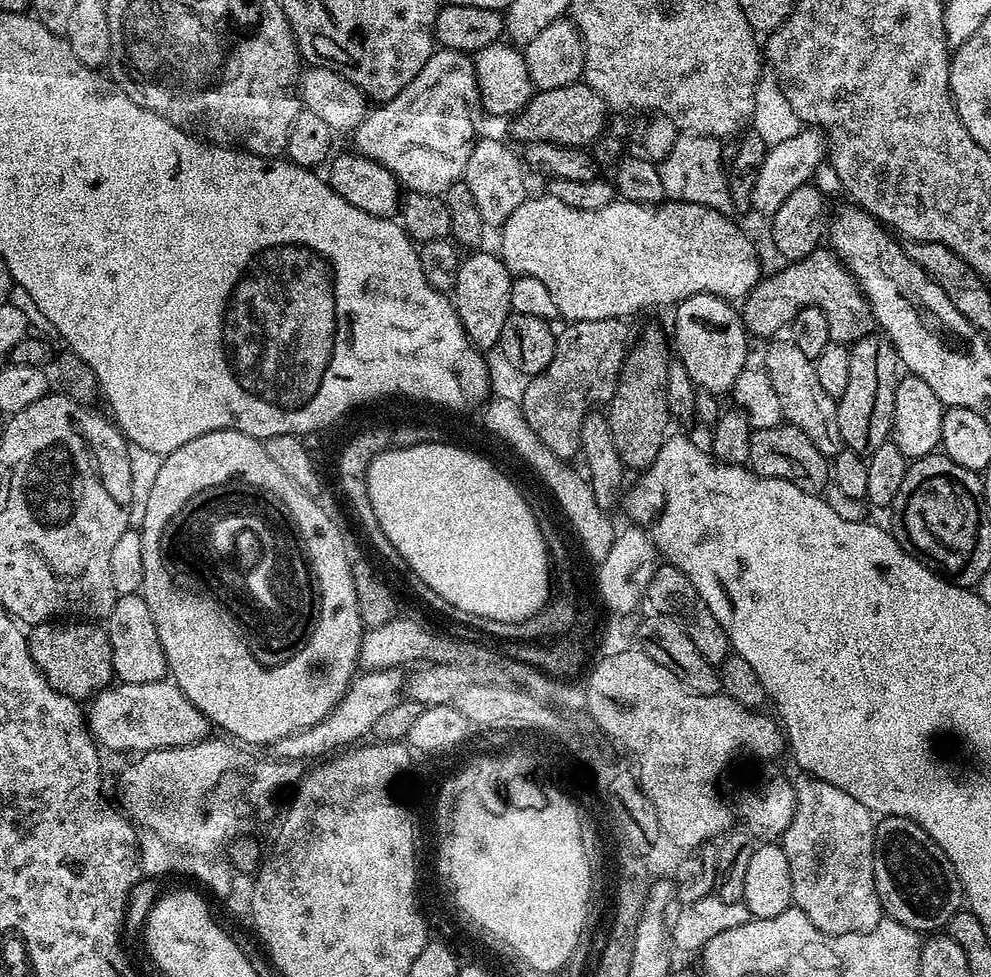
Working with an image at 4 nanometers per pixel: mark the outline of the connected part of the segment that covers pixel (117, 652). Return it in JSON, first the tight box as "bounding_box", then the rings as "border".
{"bounding_box":[106,595,170,684],"border":[[[121,595],[117,599],[112,612],[106,617],[106,631],[112,647],[112,664],[117,681],[155,684],[169,675],[170,665],[164,653],[166,645],[159,641],[155,622],[150,614],[150,606],[142,595]]]}

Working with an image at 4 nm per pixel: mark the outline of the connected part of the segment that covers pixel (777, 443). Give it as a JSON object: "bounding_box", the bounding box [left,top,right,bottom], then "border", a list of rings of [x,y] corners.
{"bounding_box":[747,422,830,494],"border":[[[781,422],[776,428],[755,429],[750,438],[750,458],[747,467],[765,480],[788,480],[798,490],[820,494],[830,483],[830,460],[806,438],[802,430],[793,428],[787,422]]]}

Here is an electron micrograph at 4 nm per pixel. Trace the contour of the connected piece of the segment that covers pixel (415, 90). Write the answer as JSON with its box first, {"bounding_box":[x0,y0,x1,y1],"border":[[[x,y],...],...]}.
{"bounding_box":[350,50,482,194],"border":[[[447,50],[433,51],[432,56],[426,62],[426,66],[422,66],[422,70],[418,70],[418,74],[414,79],[412,79],[411,82],[409,82],[393,100],[385,100],[379,106],[373,108],[376,109],[374,109],[373,112],[371,109],[371,111],[365,115],[363,122],[356,127],[350,136],[350,139],[356,143],[354,148],[359,155],[369,156],[371,160],[376,160],[382,166],[386,166],[386,170],[390,170],[394,173],[396,179],[400,181],[401,185],[403,185],[405,189],[414,192],[443,194],[450,185],[456,183],[461,179],[461,177],[463,177],[464,171],[466,170],[466,162],[470,162],[472,145],[475,144],[478,139],[478,133],[476,133],[476,115],[481,115],[482,112],[479,86],[476,84],[476,75],[473,72],[473,61],[469,59],[467,55]]]}

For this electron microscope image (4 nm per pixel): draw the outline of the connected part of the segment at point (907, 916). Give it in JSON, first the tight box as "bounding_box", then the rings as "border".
{"bounding_box":[874,816,962,934],"border":[[[885,816],[877,819],[875,825],[874,882],[883,915],[921,934],[943,929],[962,904],[960,882],[946,854],[938,842],[910,818]]]}

